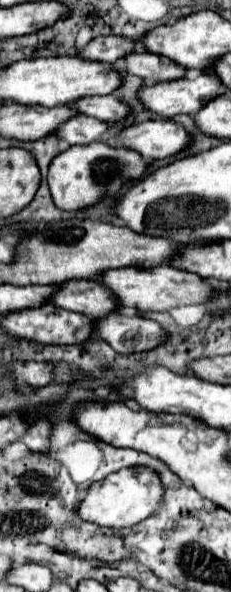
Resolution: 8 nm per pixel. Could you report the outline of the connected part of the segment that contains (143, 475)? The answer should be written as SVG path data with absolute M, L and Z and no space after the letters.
M142 467L120 469L88 487L86 497L78 505L78 515L80 519L94 523L98 527L110 527L110 529L132 527L156 511L158 501L162 499L162 493L164 493L164 487L154 471L142 469Z

